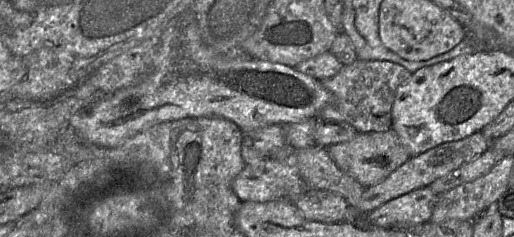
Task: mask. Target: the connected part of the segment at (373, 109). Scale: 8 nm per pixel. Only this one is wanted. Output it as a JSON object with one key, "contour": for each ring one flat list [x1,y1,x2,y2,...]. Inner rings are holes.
{"contour":[[357,59,350,65,343,65,336,75,321,80,331,94,331,101,316,118,345,121,358,132,388,131,392,128,392,107,397,90,412,74,402,65,386,60]]}

